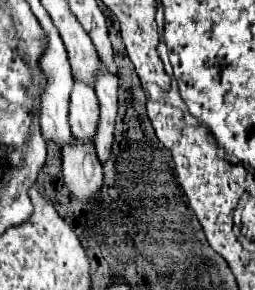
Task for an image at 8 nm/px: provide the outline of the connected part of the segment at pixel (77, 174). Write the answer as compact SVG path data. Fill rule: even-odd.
M76 142L72 146L64 146L64 182L72 190L72 194L82 200L94 200L94 194L102 186L102 164L96 158L94 142Z

